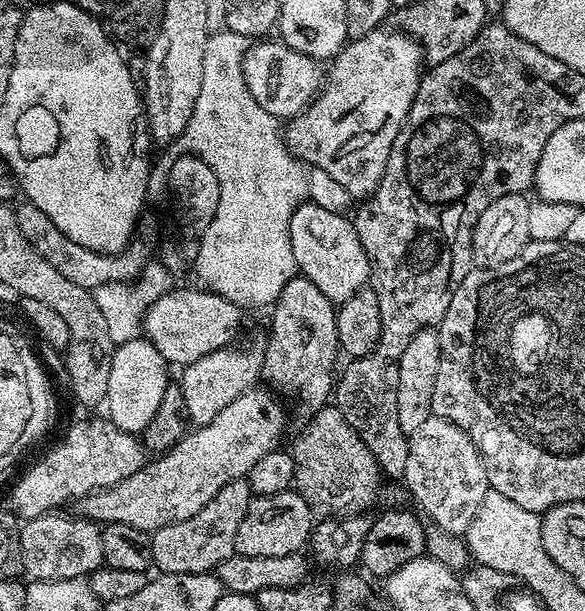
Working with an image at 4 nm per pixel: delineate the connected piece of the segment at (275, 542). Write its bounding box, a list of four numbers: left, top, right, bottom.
[235,488,315,555]

